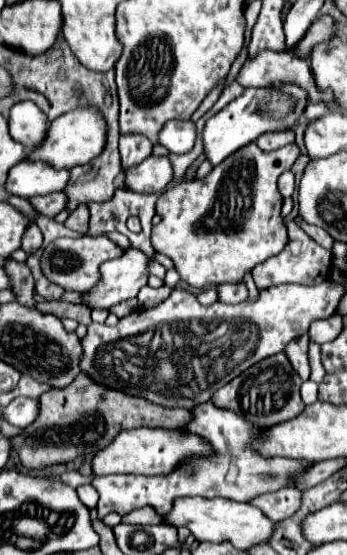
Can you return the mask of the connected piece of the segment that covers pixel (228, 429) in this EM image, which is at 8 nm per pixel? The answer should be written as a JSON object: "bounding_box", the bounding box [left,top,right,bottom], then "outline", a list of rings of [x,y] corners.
{"bounding_box":[92,402,308,518],"outline":[[[204,402],[196,406],[194,420],[184,428],[188,432],[196,432],[204,438],[208,438],[216,450],[220,450],[220,458],[192,458],[184,466],[178,466],[172,474],[166,476],[124,476],[124,474],[112,474],[112,476],[94,476],[92,486],[100,494],[98,500],[98,516],[104,518],[108,512],[118,512],[124,516],[126,512],[140,508],[140,506],[154,506],[158,514],[166,514],[178,496],[204,496],[204,498],[230,498],[236,502],[248,502],[250,498],[274,492],[280,488],[286,488],[292,482],[292,476],[304,468],[308,468],[308,462],[292,462],[288,458],[256,458],[252,450],[248,450],[248,438],[252,434],[260,432],[260,428],[248,426],[242,418],[236,418],[236,414],[228,410],[220,410],[212,406],[212,402]]]}

